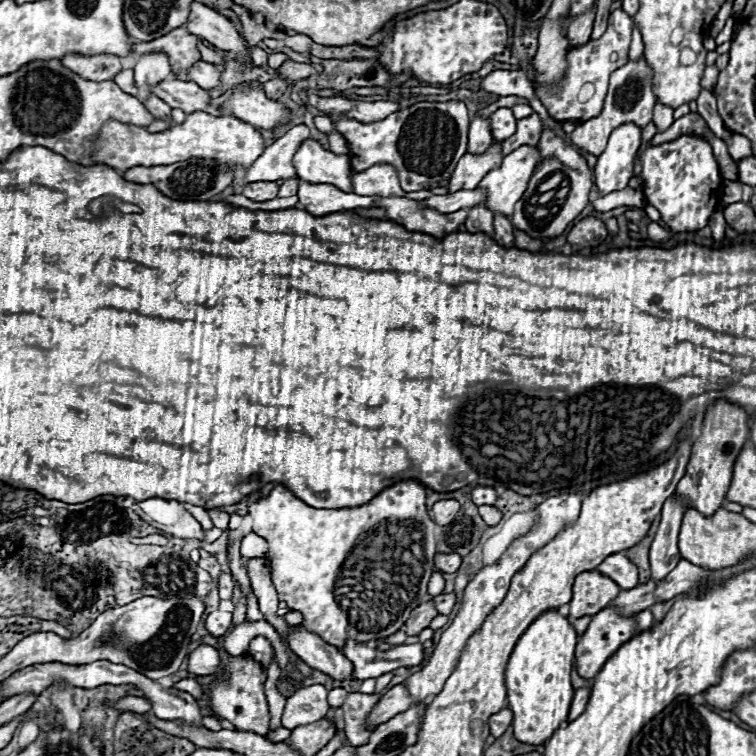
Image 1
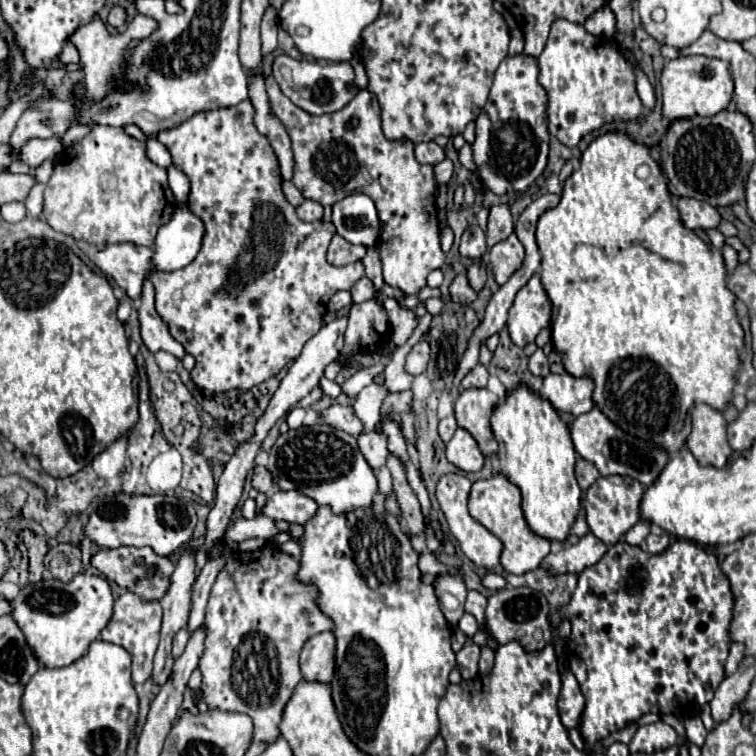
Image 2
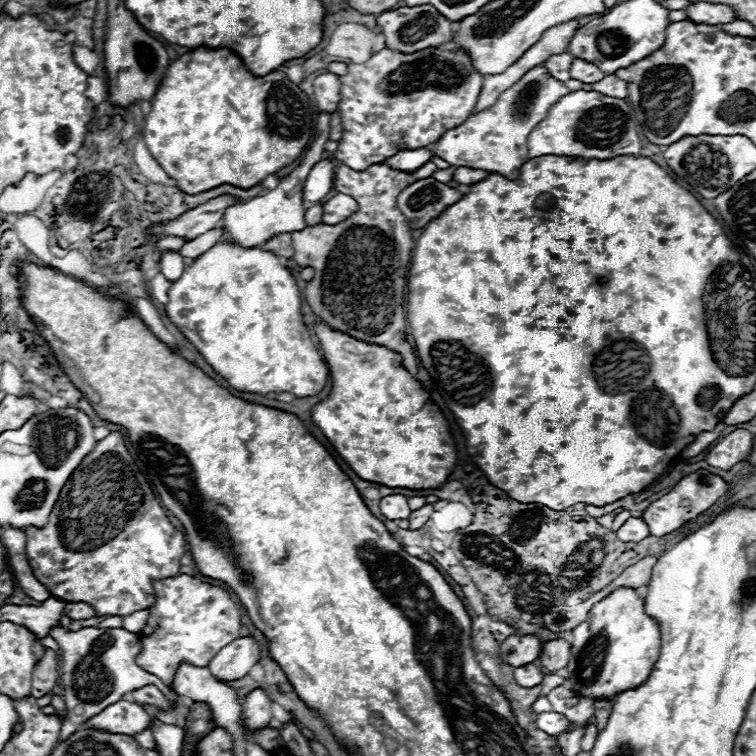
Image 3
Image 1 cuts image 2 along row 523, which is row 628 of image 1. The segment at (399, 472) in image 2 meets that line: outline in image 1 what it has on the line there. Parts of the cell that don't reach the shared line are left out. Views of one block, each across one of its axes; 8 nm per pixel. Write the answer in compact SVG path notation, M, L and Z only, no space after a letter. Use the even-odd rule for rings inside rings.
M424 602L424 604L420 604L418 608L412 610L410 618L406 620L406 624L404 624L404 632L406 632L408 636L418 636L424 628L430 626L430 622L432 622L432 618L434 618L436 614L438 614L438 612L436 612L436 608L432 606L432 602Z

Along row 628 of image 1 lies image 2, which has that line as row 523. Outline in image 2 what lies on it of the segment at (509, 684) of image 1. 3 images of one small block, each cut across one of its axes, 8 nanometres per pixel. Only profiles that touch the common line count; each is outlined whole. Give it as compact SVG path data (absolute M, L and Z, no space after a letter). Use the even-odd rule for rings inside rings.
M518 386L496 406L492 430L498 442L500 472L520 488L522 512L528 528L546 540L566 542L580 512L582 498L582 490L574 478L576 452L568 426L560 420L550 402L542 400L526 386Z

